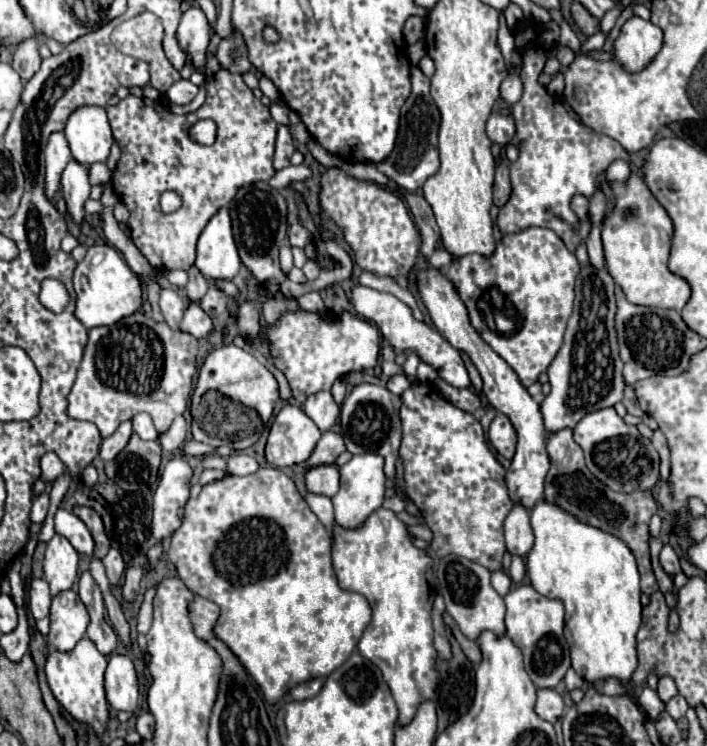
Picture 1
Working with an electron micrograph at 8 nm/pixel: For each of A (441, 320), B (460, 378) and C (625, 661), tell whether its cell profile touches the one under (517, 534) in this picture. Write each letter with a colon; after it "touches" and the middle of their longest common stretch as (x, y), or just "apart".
A: touches (523, 507)
B: apart
C: touches (533, 535)

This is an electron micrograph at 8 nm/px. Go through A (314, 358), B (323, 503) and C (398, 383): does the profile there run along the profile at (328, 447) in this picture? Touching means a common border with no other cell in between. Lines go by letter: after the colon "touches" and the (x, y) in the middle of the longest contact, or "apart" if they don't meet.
A: apart
B: apart
C: apart

